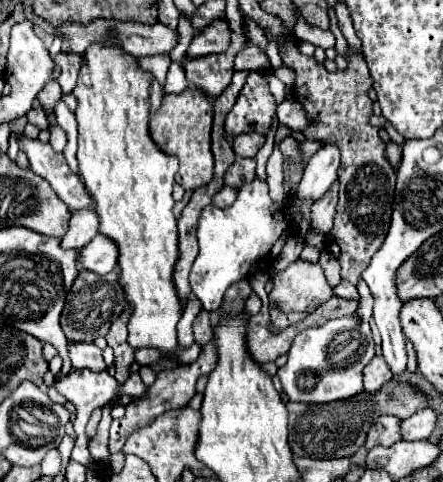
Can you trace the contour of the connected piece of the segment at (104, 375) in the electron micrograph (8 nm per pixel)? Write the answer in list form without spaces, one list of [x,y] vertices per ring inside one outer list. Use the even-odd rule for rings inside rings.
[[[77,369],[65,375],[63,379],[55,381],[53,385],[69,403],[73,403],[77,411],[77,419],[73,423],[77,441],[71,453],[71,459],[83,465],[91,465],[93,459],[89,455],[87,443],[89,439],[85,437],[85,425],[91,417],[91,411],[95,407],[103,407],[119,389],[117,381],[107,373],[107,371],[91,371],[91,369]]]

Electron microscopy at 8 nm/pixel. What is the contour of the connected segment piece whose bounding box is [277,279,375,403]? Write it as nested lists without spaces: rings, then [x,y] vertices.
[[[361,279],[359,285],[359,307],[353,315],[327,321],[325,325],[311,327],[299,333],[293,339],[289,349],[289,361],[277,371],[277,377],[283,383],[283,391],[289,401],[295,403],[331,403],[353,397],[363,391],[361,371],[375,357],[375,343],[371,337],[369,321],[373,313],[371,293],[367,283]]]

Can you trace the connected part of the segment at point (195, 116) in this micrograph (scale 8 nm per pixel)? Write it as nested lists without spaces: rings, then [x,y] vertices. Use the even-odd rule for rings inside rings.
[[[187,89],[177,95],[165,95],[157,113],[149,119],[149,131],[155,143],[179,159],[175,181],[185,189],[197,189],[211,181],[213,153],[211,153],[211,121],[213,103],[201,89]]]

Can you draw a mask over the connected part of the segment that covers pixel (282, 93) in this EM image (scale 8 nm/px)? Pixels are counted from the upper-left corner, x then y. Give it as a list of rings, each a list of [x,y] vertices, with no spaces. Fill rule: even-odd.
[[[273,73],[269,77],[269,90],[278,104],[283,102],[287,96],[287,87]]]

